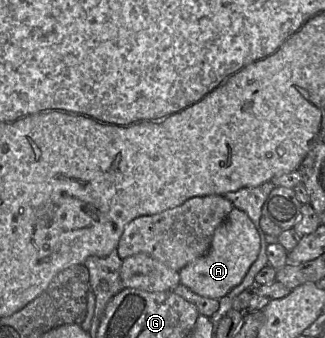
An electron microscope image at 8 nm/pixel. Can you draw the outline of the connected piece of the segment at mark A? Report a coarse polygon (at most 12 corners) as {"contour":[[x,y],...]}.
{"contour":[[234,207],[180,284],[219,300],[256,261],[260,236]]}

